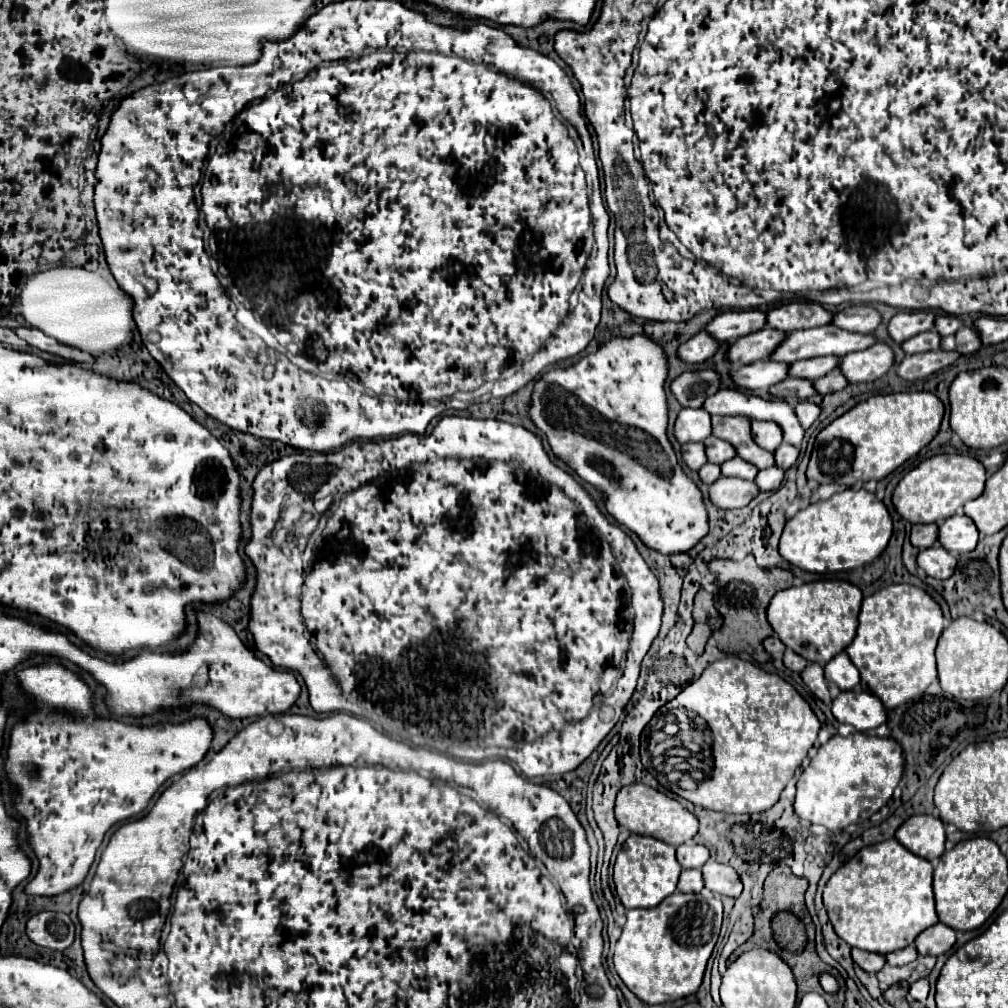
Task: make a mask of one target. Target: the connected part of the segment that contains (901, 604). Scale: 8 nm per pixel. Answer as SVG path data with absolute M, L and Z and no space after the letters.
M894 584L864 598L856 638L846 648L858 668L862 688L878 696L886 708L896 708L922 694L936 678L936 642L944 630L942 610L922 588Z

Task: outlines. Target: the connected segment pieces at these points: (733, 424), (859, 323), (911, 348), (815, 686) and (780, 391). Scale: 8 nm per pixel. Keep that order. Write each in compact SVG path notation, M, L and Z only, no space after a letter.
M712 416L712 436L734 446L736 456L754 464L758 470L774 466L774 454L758 448L750 436L750 420L742 416Z
M846 306L844 310L836 312L834 320L832 320L834 326L842 328L842 330L848 330L848 332L862 332L862 334L872 334L876 330L876 326L880 324L880 314L878 310L870 308L870 306Z
M934 330L922 332L914 338L908 338L902 342L902 350L906 354L916 354L916 352L928 352L928 350L938 350L940 348L940 336Z
M808 662L808 666L802 670L802 680L804 684L824 702L830 706L832 698L830 698L830 692L828 692L828 686L826 686L826 680L824 680L824 670L820 664L816 662Z
M786 378L782 380L782 384L774 384L774 388L770 388L768 392L774 398L798 398L798 400L806 400L816 394L812 382L802 378Z

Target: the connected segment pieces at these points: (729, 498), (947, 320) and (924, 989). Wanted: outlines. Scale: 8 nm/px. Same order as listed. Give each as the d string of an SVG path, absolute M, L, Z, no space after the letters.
M720 476L708 490L710 502L724 510L744 508L756 496L758 496L758 486L754 482L740 478L726 478L726 476Z
M940 314L934 318L934 330L940 334L940 336L948 336L948 334L954 334L958 328L962 328L962 320L956 318L956 316L950 316L950 314Z
M922 978L922 980L914 982L914 984L910 986L910 996L912 996L914 1000L918 1000L918 1002L924 1002L926 996L928 996L928 980Z

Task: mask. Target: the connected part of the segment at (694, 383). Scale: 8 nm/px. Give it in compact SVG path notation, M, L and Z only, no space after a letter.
M714 370L682 372L672 380L670 392L682 408L700 408L702 402L720 390L720 376Z

